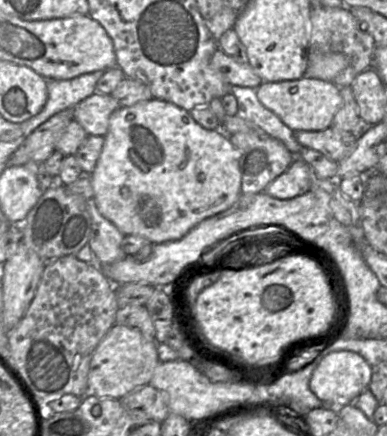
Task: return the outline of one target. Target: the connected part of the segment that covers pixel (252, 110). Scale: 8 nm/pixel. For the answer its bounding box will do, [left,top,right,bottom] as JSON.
[230,86,302,156]

